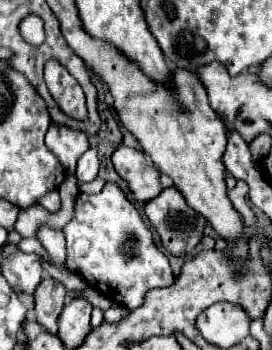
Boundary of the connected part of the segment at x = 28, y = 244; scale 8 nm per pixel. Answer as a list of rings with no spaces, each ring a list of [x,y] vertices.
[[[23,238],[17,246],[19,246],[21,252],[27,252],[27,254],[35,252],[35,254],[41,254],[47,260],[47,252],[45,252],[45,248],[41,246],[41,242],[37,238]]]

